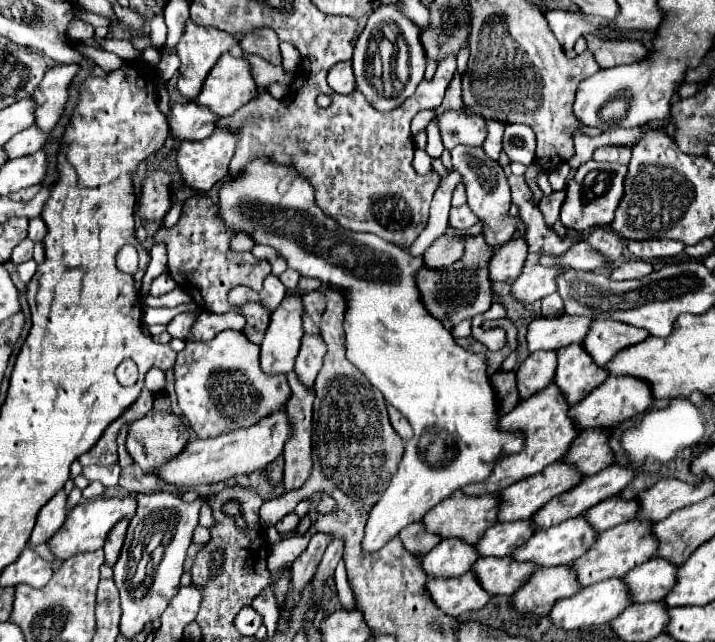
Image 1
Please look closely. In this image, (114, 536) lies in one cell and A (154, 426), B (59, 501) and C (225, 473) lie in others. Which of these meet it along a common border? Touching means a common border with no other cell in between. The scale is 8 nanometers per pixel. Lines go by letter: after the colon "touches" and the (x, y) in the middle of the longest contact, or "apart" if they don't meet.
A: apart
B: apart
C: apart

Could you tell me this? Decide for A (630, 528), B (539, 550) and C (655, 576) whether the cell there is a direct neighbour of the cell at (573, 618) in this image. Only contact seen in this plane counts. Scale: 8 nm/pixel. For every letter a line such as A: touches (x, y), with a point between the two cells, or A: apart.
A: touches (602, 580)
B: apart
C: touches (627, 590)

